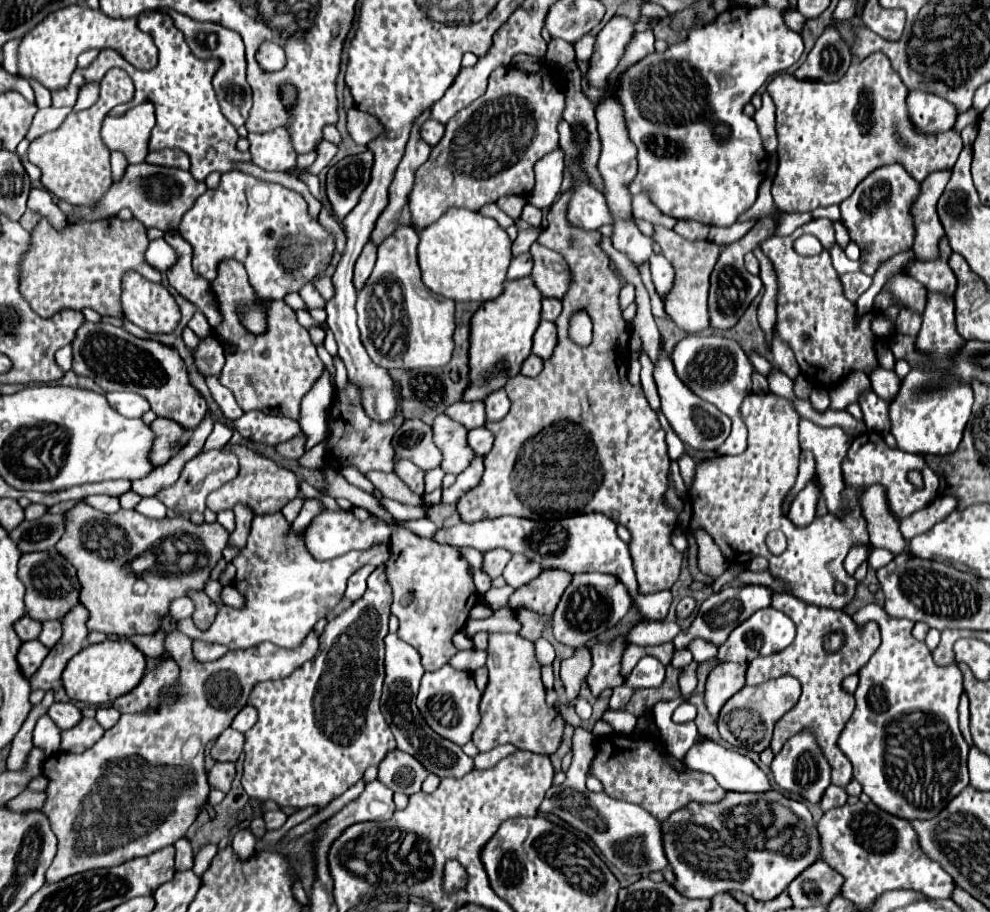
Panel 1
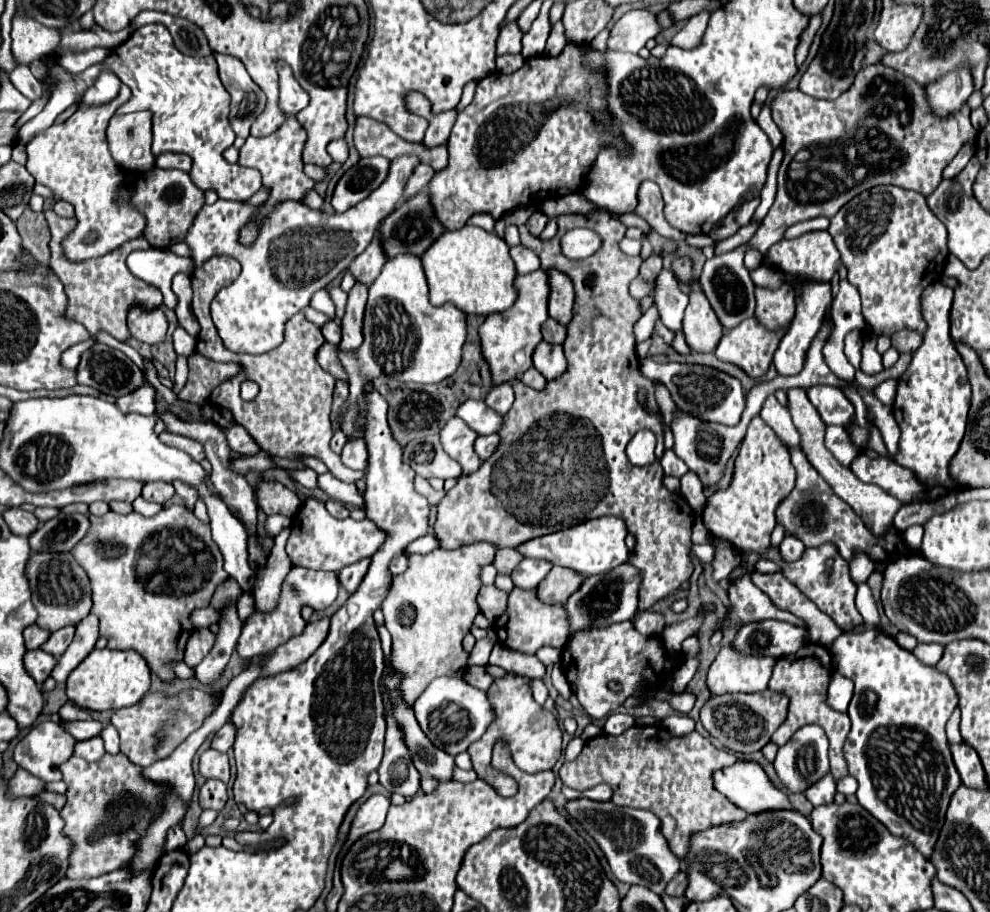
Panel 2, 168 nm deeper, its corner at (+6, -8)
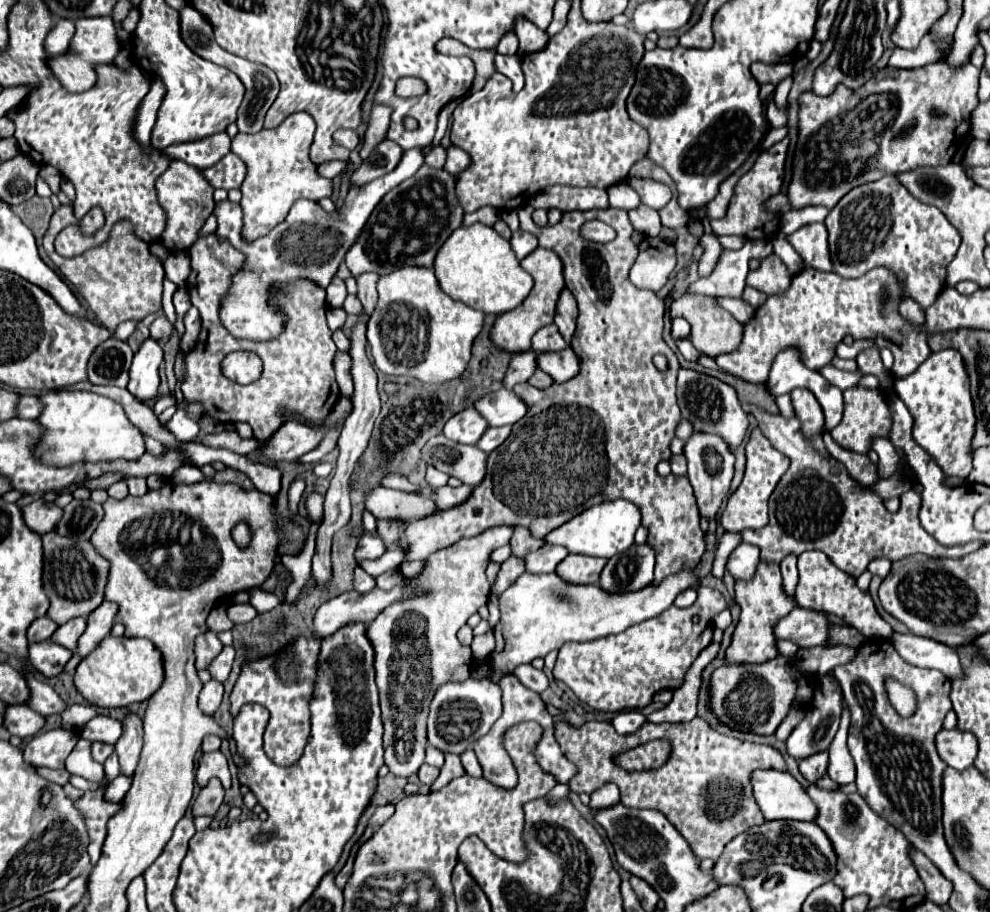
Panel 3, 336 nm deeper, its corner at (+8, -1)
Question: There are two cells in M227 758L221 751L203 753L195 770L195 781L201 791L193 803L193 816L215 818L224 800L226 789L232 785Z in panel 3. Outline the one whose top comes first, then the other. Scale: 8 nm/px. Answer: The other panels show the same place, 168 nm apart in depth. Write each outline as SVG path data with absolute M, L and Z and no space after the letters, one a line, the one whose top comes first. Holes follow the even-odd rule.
M221 751L203 753L199 764L195 770L195 781L199 787L204 788L210 780L218 779L224 790L230 789L232 785L231 772L227 763L227 758Z
M214 778L209 781L209 784L201 788L197 799L193 803L193 816L194 818L199 816L208 816L215 818L215 814L218 812L219 807L222 805L226 791L222 788L218 779Z

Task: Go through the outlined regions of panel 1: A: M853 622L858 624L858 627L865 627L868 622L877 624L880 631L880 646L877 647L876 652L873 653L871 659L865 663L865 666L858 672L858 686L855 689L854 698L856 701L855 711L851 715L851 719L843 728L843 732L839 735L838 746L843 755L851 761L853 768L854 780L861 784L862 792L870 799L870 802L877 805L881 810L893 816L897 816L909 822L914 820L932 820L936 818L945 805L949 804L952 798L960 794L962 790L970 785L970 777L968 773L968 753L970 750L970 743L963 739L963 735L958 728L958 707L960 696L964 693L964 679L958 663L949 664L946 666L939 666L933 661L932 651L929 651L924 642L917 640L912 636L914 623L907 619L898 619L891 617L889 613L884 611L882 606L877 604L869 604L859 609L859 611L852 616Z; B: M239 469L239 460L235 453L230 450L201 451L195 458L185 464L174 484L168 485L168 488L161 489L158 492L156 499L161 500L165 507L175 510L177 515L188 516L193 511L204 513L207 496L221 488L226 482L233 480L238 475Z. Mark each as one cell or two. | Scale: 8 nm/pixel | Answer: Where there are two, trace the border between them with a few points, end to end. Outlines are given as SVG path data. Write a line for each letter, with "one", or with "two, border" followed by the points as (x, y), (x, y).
A: one
B: one

